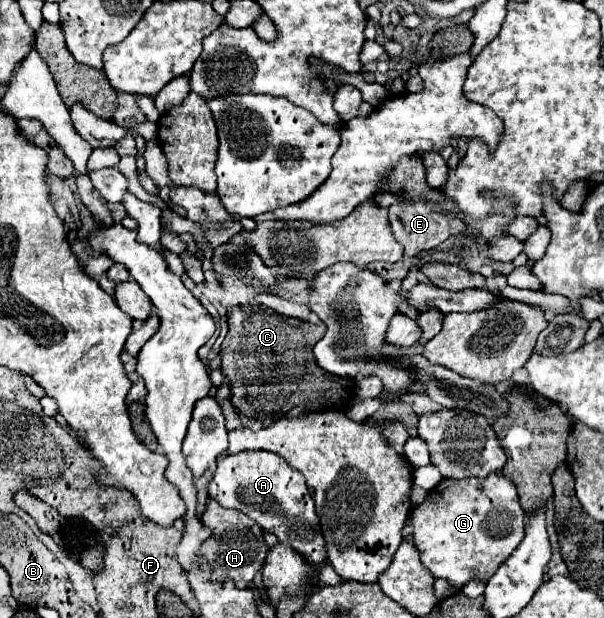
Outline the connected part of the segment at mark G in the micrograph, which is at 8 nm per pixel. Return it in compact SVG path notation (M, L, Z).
M495 472L487 478L463 478L463 480L441 480L427 496L421 506L411 510L409 522L403 528L403 538L413 542L421 552L421 562L435 578L445 578L457 590L469 580L487 582L499 564L503 564L517 544L523 540L525 512L521 508L517 488L503 474Z

